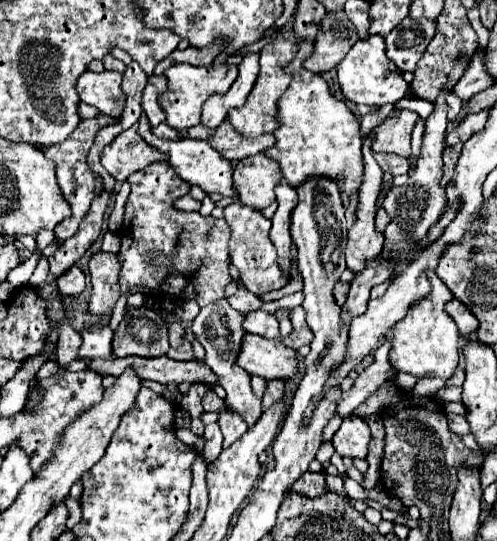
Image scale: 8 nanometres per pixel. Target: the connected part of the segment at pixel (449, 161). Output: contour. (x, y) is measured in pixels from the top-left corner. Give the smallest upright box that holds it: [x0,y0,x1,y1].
[441,145,463,187]

